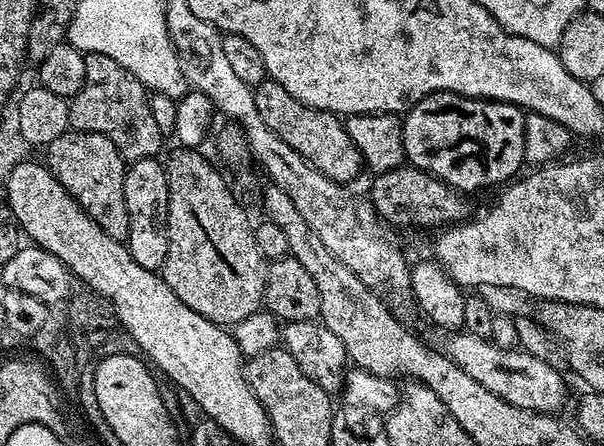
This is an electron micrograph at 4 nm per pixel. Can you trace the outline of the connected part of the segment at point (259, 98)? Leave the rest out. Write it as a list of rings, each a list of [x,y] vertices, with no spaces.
[[[269,80],[253,87],[256,100],[256,112],[260,112],[260,120],[272,128],[272,132],[280,136],[289,147],[304,158],[308,164],[315,166],[324,176],[343,184],[353,183],[358,173],[363,173],[364,163],[360,148],[352,144],[352,136],[348,136],[345,121],[333,110],[317,110],[292,96],[280,84]]]

